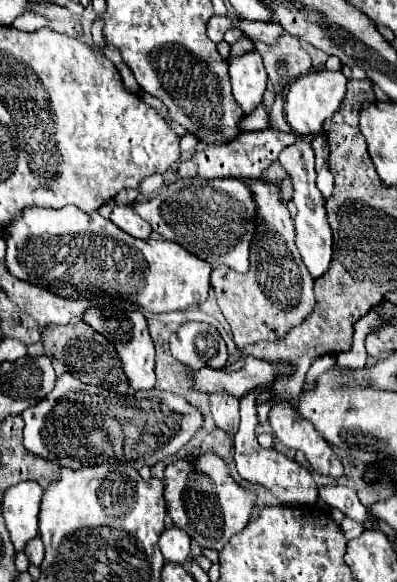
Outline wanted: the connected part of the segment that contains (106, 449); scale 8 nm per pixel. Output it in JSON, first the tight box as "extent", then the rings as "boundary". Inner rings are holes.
{"extent":[22,373,204,469],"boundary":[[[64,373],[62,377],[56,379],[56,387],[48,393],[48,397],[44,397],[44,401],[40,401],[38,405],[34,405],[34,407],[30,407],[30,409],[26,409],[26,411],[22,413],[22,419],[24,419],[24,447],[26,447],[30,453],[36,453],[38,457],[44,457],[44,459],[48,459],[48,461],[58,463],[60,467],[82,469],[82,467],[88,467],[88,465],[110,463],[110,461],[114,459],[114,463],[128,463],[128,465],[140,469],[140,467],[144,467],[144,465],[152,467],[152,465],[156,465],[156,463],[162,461],[162,459],[170,459],[170,457],[174,457],[176,451],[180,451],[180,449],[182,449],[182,447],[184,447],[184,445],[186,445],[186,443],[188,443],[198,431],[202,431],[202,427],[204,427],[204,415],[202,415],[202,411],[200,411],[198,407],[190,405],[190,403],[188,403],[184,397],[180,397],[180,395],[174,395],[174,393],[168,393],[168,391],[160,391],[160,389],[132,391],[132,389],[128,389],[126,379],[124,379],[122,389],[124,389],[124,391],[120,393],[120,391],[104,389],[104,387],[100,387],[100,385],[88,385],[88,383],[82,383],[80,379],[76,379],[74,375]]]}

